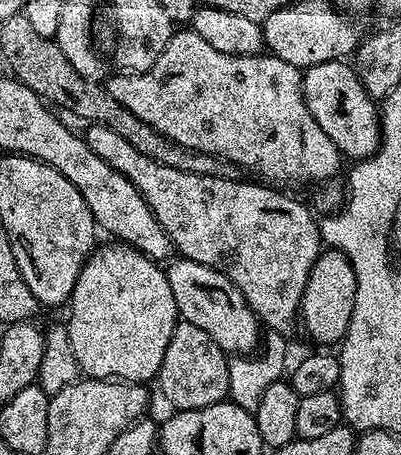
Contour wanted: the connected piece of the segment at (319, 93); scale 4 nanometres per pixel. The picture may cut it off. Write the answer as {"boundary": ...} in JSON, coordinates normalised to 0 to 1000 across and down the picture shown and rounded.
{"boundary":[[[828,130],[758,149],[751,193],[766,240],[776,240],[776,257],[786,257],[796,284],[835,310],[863,352],[898,354],[940,334],[950,314],[950,257],[943,229],[920,211],[915,196],[905,196],[888,154],[865,141],[848,130]]]}

